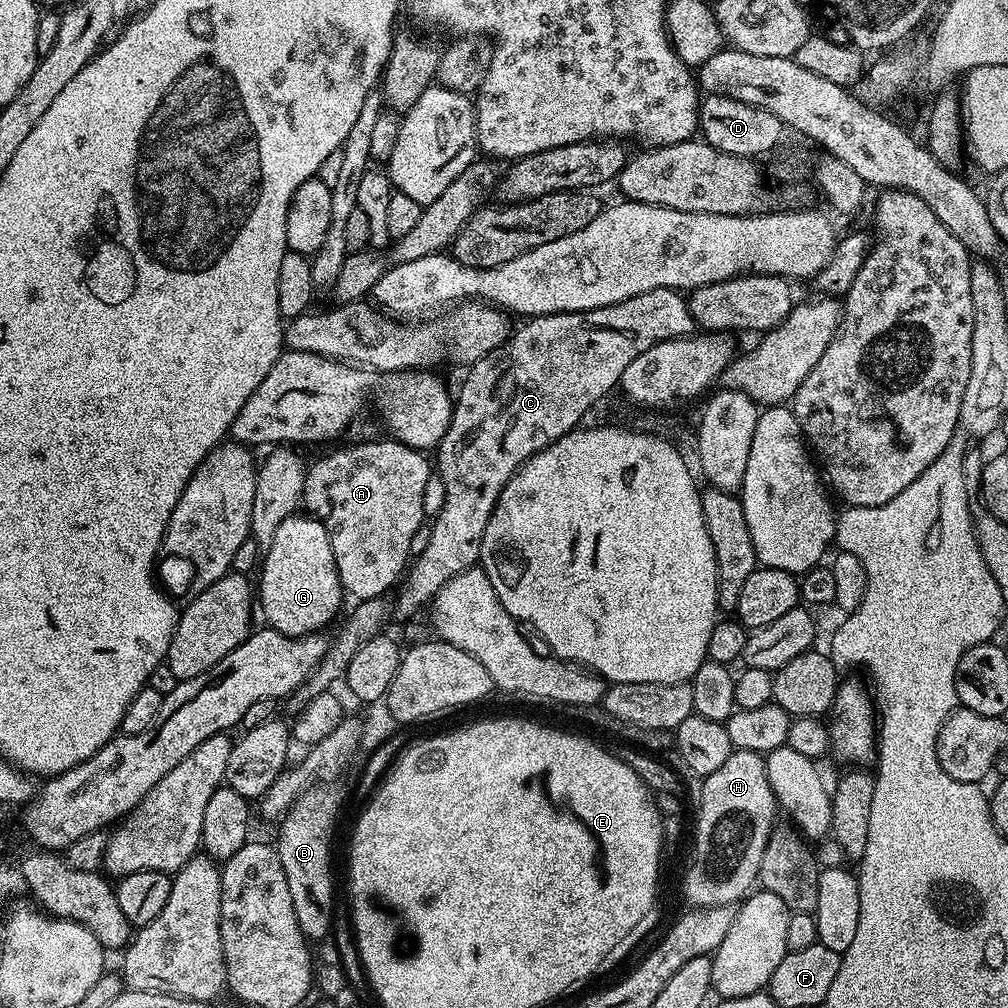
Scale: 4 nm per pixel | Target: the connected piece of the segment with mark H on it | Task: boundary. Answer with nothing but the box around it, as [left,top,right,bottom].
[684,750,778,908]

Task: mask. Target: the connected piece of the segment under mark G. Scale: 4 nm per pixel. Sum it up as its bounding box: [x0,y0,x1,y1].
[258,514,346,638]

